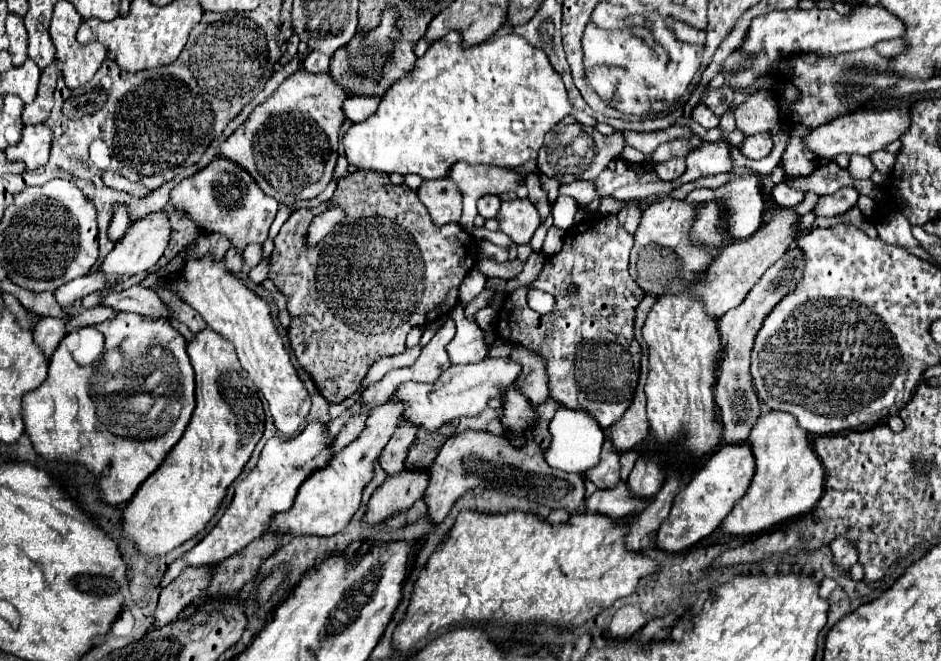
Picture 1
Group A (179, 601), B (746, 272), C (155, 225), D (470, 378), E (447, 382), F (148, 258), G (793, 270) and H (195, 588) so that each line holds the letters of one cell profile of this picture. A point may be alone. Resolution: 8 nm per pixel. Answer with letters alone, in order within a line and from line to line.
A H
B
C F
D E
G

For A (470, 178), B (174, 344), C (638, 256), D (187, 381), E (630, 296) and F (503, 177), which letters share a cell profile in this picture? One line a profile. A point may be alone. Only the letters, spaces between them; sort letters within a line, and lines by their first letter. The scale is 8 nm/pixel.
A F
B D
C
E

